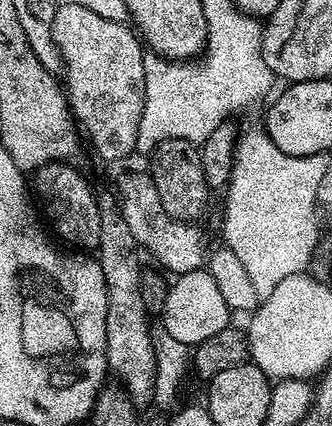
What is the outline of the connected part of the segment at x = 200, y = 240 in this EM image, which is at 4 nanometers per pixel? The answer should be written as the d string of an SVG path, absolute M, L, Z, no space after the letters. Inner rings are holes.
M129 170L117 178L115 194L121 206L123 220L130 227L131 236L135 238L138 247L146 253L151 252L166 273L173 276L183 273L200 271L207 252L207 240L199 228L200 225L188 221L173 220L160 201L159 190L155 187L152 173L141 170Z

